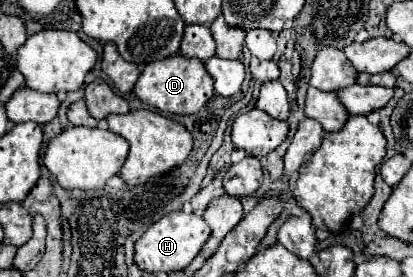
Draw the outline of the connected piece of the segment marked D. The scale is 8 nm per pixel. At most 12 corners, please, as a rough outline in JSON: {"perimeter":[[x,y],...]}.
{"perimeter":[[196,58],[150,62],[134,94],[148,106],[194,114],[214,96]]}

